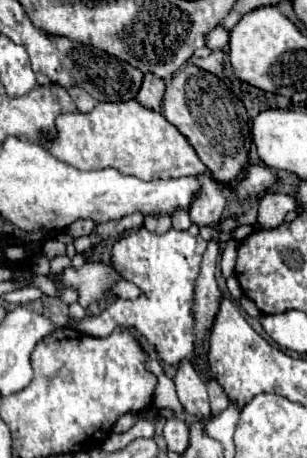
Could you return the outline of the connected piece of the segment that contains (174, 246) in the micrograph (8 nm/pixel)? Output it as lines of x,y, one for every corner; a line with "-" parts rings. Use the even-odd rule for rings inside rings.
139,228
123,238
119,238
113,246
111,246
111,266
125,278
131,280
133,284
137,284
141,288
141,296
135,300
115,300
111,302
99,316
91,318
91,322
79,322
77,330
89,334
89,336
109,336
113,332
113,328
123,326
123,328
135,328
151,346
153,350
159,354
159,358
165,364
171,366
179,366
185,360
193,360
195,356
195,312
193,312
193,304
195,304
195,282
201,270
201,258
205,252
207,242
201,236
191,236
187,230
179,232
175,228
167,230
165,234
153,234
147,228

